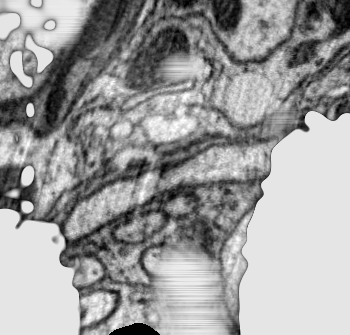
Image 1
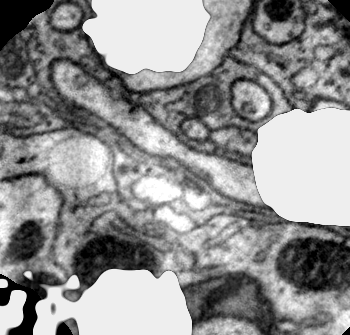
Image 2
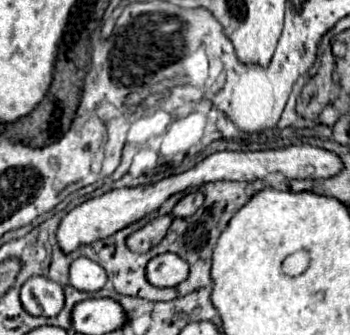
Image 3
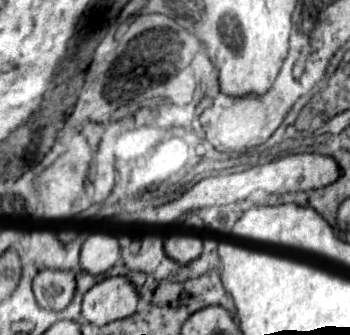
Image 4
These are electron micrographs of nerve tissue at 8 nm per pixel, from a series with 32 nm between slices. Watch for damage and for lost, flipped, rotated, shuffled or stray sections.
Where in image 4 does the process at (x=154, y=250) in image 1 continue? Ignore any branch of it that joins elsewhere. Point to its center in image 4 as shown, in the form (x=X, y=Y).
(x=184, y=245)

